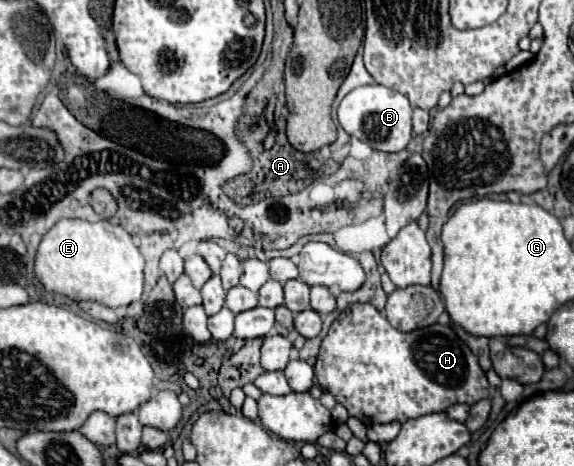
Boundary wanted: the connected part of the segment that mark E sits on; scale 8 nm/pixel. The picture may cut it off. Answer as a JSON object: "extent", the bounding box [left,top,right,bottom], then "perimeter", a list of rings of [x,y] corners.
{"extent":[36,218,144,308],"perimeter":[[[66,218],[54,224],[50,232],[44,234],[38,252],[36,252],[36,278],[44,284],[48,292],[64,294],[70,300],[94,300],[106,304],[110,308],[128,306],[134,300],[140,300],[144,288],[144,256],[140,254],[138,246],[132,242],[132,236],[118,224],[108,220],[100,222],[86,222],[80,218]]]}

